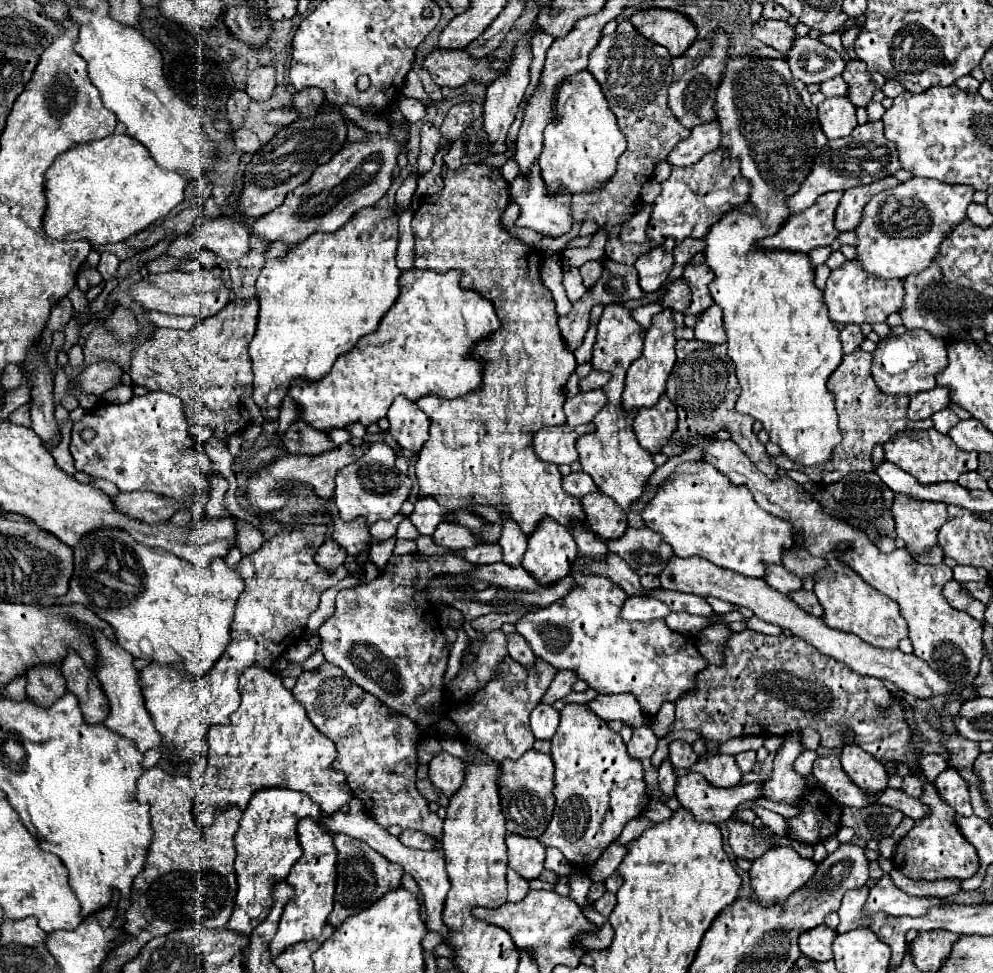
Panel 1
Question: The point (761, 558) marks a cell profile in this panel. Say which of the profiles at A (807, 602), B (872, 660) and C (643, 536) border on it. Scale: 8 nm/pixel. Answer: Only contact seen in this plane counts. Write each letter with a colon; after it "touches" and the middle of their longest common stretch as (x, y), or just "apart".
A: apart
B: touches (719, 566)
C: touches (661, 537)

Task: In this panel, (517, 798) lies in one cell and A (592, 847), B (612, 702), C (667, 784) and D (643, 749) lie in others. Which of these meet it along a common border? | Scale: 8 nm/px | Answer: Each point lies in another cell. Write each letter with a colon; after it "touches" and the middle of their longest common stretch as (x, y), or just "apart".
A: touches (553, 794)
B: apart
C: apart
D: apart

